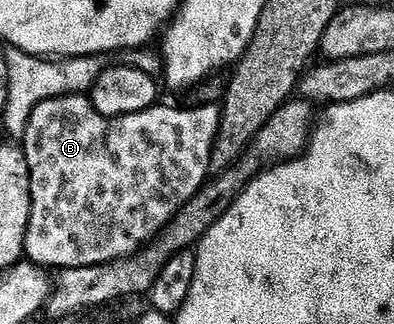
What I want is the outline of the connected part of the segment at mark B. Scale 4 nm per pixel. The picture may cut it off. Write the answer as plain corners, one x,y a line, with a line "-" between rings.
65,95
41,100
25,129
23,148
29,164
34,204
27,227
25,257
32,264
53,271
126,261
141,252
182,207
201,192
207,181
205,176
211,173
213,150
221,132
222,110
213,105
172,109
157,103
135,114
104,117
88,96
61,96

